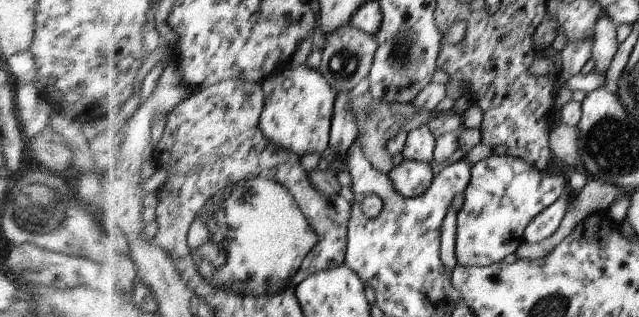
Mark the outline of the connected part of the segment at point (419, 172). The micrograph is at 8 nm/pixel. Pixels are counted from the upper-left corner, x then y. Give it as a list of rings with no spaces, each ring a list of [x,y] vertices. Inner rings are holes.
[[[403,160],[394,166],[387,175],[395,190],[405,198],[421,196],[433,183],[432,165]]]

